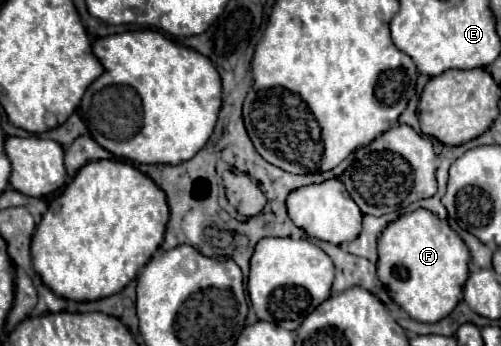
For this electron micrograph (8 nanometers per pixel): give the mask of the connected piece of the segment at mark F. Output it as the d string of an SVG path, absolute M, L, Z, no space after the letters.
M425 208L399 216L379 236L377 276L389 296L415 320L437 322L459 302L469 274L469 248L451 226Z

